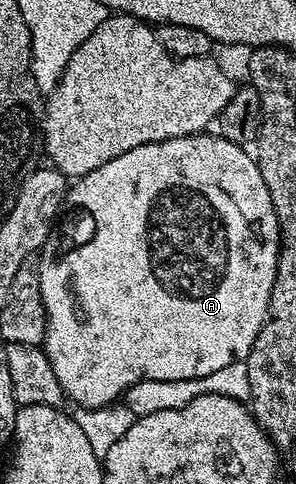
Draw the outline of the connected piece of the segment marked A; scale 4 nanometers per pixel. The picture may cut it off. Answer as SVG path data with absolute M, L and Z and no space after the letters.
M206 131L206 132L203 132L203 133L193 133L193 134L191 134L191 135L190 135L190 137L176 137L176 138L175 138L175 139L167 139L167 140L166 140L166 141L160 141L160 142L159 142L159 143L147 143L147 144L146 144L146 145L144 145L144 146L143 146L143 147L135 147L135 148L134 148L134 149L132 149L132 150L131 150L131 151L127 151L127 152L126 152L126 153L124 153L124 154L123 154L123 155L119 155L119 156L118 156L118 157L116 157L116 158L115 158L115 159L111 159L111 163L103 163L103 167L95 167L95 171L91 171L91 172L90 172L90 173L89 173L89 174L87 174L87 176L85 176L85 177L82 177L82 178L80 178L80 180L78 180L78 181L77 181L77 182L76 182L76 184L74 184L74 185L73 185L73 186L72 186L72 189L74 189L74 190L75 190L75 191L76 191L76 193L77 193L77 201L81 201L81 205L85 205L85 206L87 206L87 208L89 208L89 210L91 210L91 211L92 211L92 213L93 213L93 217L94 217L94 219L96 219L96 220L97 220L97 230L95 230L95 235L94 235L94 237L93 237L93 241L92 241L92 242L91 242L91 243L90 243L90 245L85 245L85 249L77 249L77 250L76 250L76 251L74 251L74 252L72 252L72 253L70 253L70 254L68 254L68 256L66 256L66 258L65 258L65 260L64 260L64 263L63 263L63 264L62 264L62 265L61 265L61 268L60 268L60 270L59 270L59 272L55 272L55 271L50 271L50 272L49 272L49 273L48 273L48 274L47 274L47 275L45 275L45 278L43 278L43 280L42 280L42 281L41 281L41 294L42 294L42 295L43 295L43 299L44 299L44 300L45 300L45 313L46 313L46 314L47 314L47 327L46 327L46 328L45 328L45 339L44 339L44 342L43 342L43 348L44 348L44 350L45 350L45 354L46 354L46 355L47 355L47 356L49 356L49 362L50 362L50 363L51 363L51 367L52 367L52 368L53 368L53 370L54 370L54 371L55 371L55 379L59 379L59 383L60 383L60 384L61 384L61 386L62 386L62 387L63 387L63 391L64 391L64 392L65 392L65 395L66 395L66 398L68 398L68 400L69 400L69 401L70 401L70 402L71 402L71 401L72 401L72 400L73 400L73 401L74 401L74 403L75 403L75 404L74 404L74 406L77 406L77 407L80 407L80 408L82 408L82 409L99 409L99 408L103 408L103 406L105 406L105 405L111 405L111 404L114 404L114 402L116 402L116 401L117 401L117 400L118 400L118 398L120 398L120 397L121 397L121 396L122 396L122 394L124 394L124 392L125 392L125 390L126 390L126 389L129 389L129 388L130 388L130 387L131 387L131 386L132 386L132 385L134 385L134 384L135 384L135 383L139 383L139 382L140 382L140 381L190 381L190 380L191 380L191 379L195 379L195 378L196 378L196 377L206 377L206 376L207 376L207 375L211 375L211 374L212 374L212 373L214 373L214 372L215 372L215 371L223 371L223 367L227 367L227 366L228 366L228 365L230 365L230 364L231 364L231 363L235 363L235 362L236 362L236 361L244 361L244 360L245 360L245 356L247 356L247 355L248 355L248 353L249 353L249 352L250 352L250 351L251 351L251 347L252 347L252 346L253 346L253 344L254 344L254 343L255 343L255 339L256 339L256 338L257 338L257 336L258 336L258 335L259 335L259 331L260 331L260 330L261 330L261 328L262 328L262 327L263 327L263 319L264 319L264 318L265 318L265 316L266 316L266 315L267 315L267 303L268 303L268 302L269 302L269 300L270 300L270 299L271 299L271 287L272 287L272 286L273 286L273 284L274 284L274 283L275 283L275 267L276 267L276 266L277 266L277 247L278 247L278 244L279 244L279 230L278 230L278 228L277 228L277 216L276 216L276 215L275 215L275 211L274 211L274 210L273 210L273 204L272 204L272 203L271 203L271 195L267 195L267 183L263 183L263 175L259 175L259 167L258 167L258 166L257 166L257 163L256 163L256 160L254 160L254 158L253 158L253 157L252 157L252 156L250 156L250 154L249 154L249 157L248 157L248 155L247 155L247 154L245 154L245 152L246 152L246 150L245 150L245 149L244 149L244 148L242 148L242 146L240 146L240 145L236 145L236 144L235 144L235 143L231 143L231 142L230 142L230 141L228 141L228 140L227 140L227 139L223 139L223 138L222 138L222 137L220 137L220 135L214 135L214 134L213 134L213 137L212 137L212 135L211 135L211 134L212 134L212 132L209 132L209 131Z

